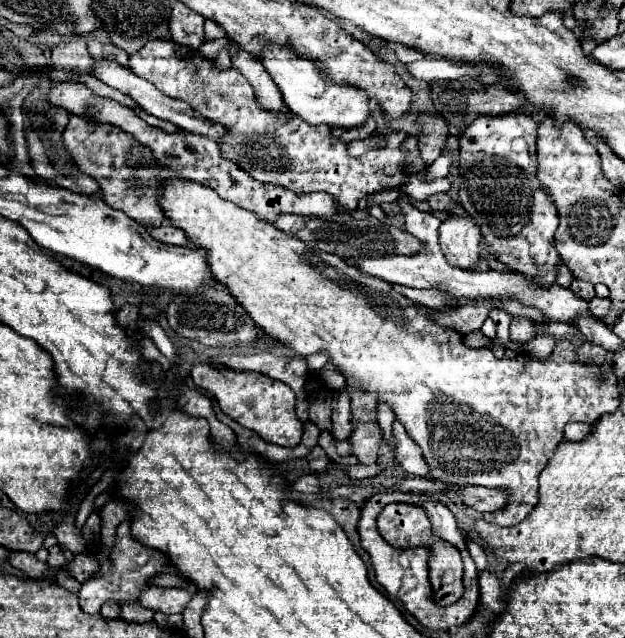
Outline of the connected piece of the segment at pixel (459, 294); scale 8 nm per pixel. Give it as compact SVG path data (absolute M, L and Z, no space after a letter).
M399 198L397 204L401 206L401 214L405 216L406 231L423 242L421 250L415 256L385 256L385 258L373 258L373 260L359 260L357 266L361 268L361 272L365 272L369 276L377 276L381 280L389 280L389 284L403 284L403 286L411 286L411 288L437 288L443 292L451 292L451 296L455 296L455 298L467 298L467 300L511 298L525 306L541 310L543 316L551 322L575 322L579 316L591 316L589 300L577 296L573 290L563 288L559 284L551 284L549 288L545 288L545 286L537 284L533 278L523 276L521 272L513 272L513 270L507 270L507 272L475 270L473 272L473 270L461 270L461 268L449 266L439 248L441 220L435 218L433 214L417 210L407 198Z

